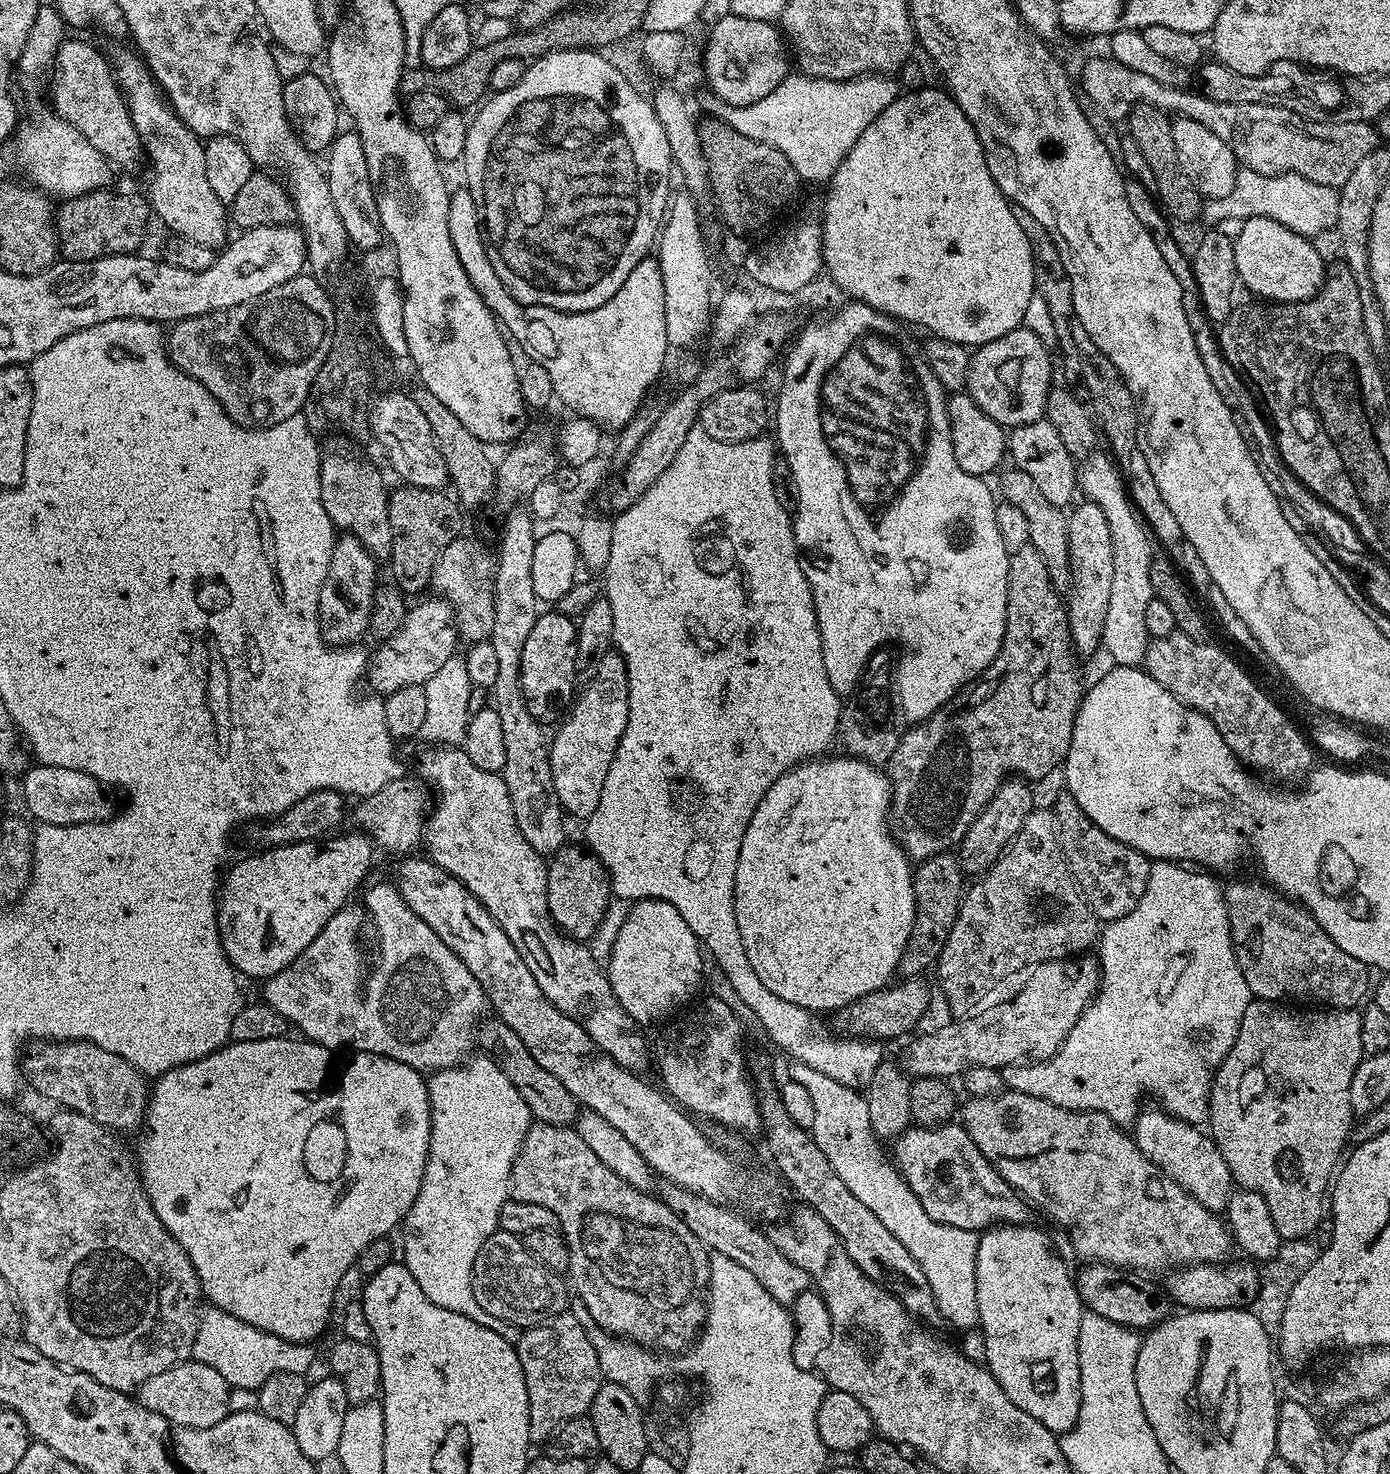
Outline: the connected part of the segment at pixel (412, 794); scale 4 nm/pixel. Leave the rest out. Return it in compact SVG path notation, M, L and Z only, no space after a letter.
M385 779L383 783L377 787L381 787L377 792L370 793L369 796L353 810L353 812L351 809L351 819L352 816L356 819L355 827L359 829L359 831L367 834L377 849L385 848L388 852L404 852L400 854L408 854L411 853L408 852L411 848L419 849L421 847L426 817L430 812L430 800L428 804L428 796L430 797L430 792L419 779L411 779L412 780Z

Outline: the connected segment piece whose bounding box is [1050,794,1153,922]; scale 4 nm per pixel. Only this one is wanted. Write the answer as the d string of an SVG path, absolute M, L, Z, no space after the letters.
M1060 794L1055 797L1054 802L1060 805L1051 805L1050 811L1054 814L1060 812L1060 822L1056 825L1056 837L1060 843L1060 855L1076 887L1080 889L1084 902L1100 922L1111 922L1120 920L1134 906L1138 906L1138 898L1146 890L1146 882L1150 878L1150 870L1153 861L1144 856L1138 850L1110 838L1078 806L1078 802L1068 804L1068 795Z

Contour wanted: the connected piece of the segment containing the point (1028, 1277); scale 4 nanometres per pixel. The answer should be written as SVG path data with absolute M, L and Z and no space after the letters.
M997 1224L980 1236L974 1282L978 1292L978 1332L984 1338L982 1360L1018 1410L1026 1410L1030 1418L1038 1418L1046 1430L1067 1434L1078 1422L1080 1409L1078 1334L1086 1309L1080 1302L1073 1273L1068 1273L1051 1238L1030 1224Z

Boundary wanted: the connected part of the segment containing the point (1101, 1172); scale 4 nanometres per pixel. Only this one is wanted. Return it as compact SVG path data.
M1004 1090L999 1095L987 1099L968 1098L965 1100L965 1104L964 1101L962 1104L962 1116L964 1112L962 1123L964 1129L970 1134L974 1146L978 1146L978 1150L982 1150L982 1154L996 1167L998 1174L1002 1174L1002 1178L1006 1178L1006 1182L1010 1182L1013 1190L1020 1193L1029 1205L1037 1204L1058 1227L1068 1228L1072 1248L1081 1256L1081 1261L1113 1264L1115 1268L1123 1268L1141 1274L1156 1274L1152 1272L1162 1271L1161 1273L1163 1273L1165 1270L1172 1270L1180 1265L1219 1264L1229 1259L1228 1251L1233 1251L1234 1243L1225 1221L1217 1213L1206 1210L1206 1206L1202 1206L1202 1202L1195 1200L1190 1193L1182 1190L1182 1186L1178 1186L1178 1182L1174 1182L1174 1178L1170 1178L1157 1164L1150 1162L1150 1158L1146 1158L1146 1154L1142 1154L1142 1150L1138 1150L1131 1135L1121 1125L1115 1124L1106 1114L1075 1112L1069 1108L1054 1106L1048 1100L1011 1090Z

